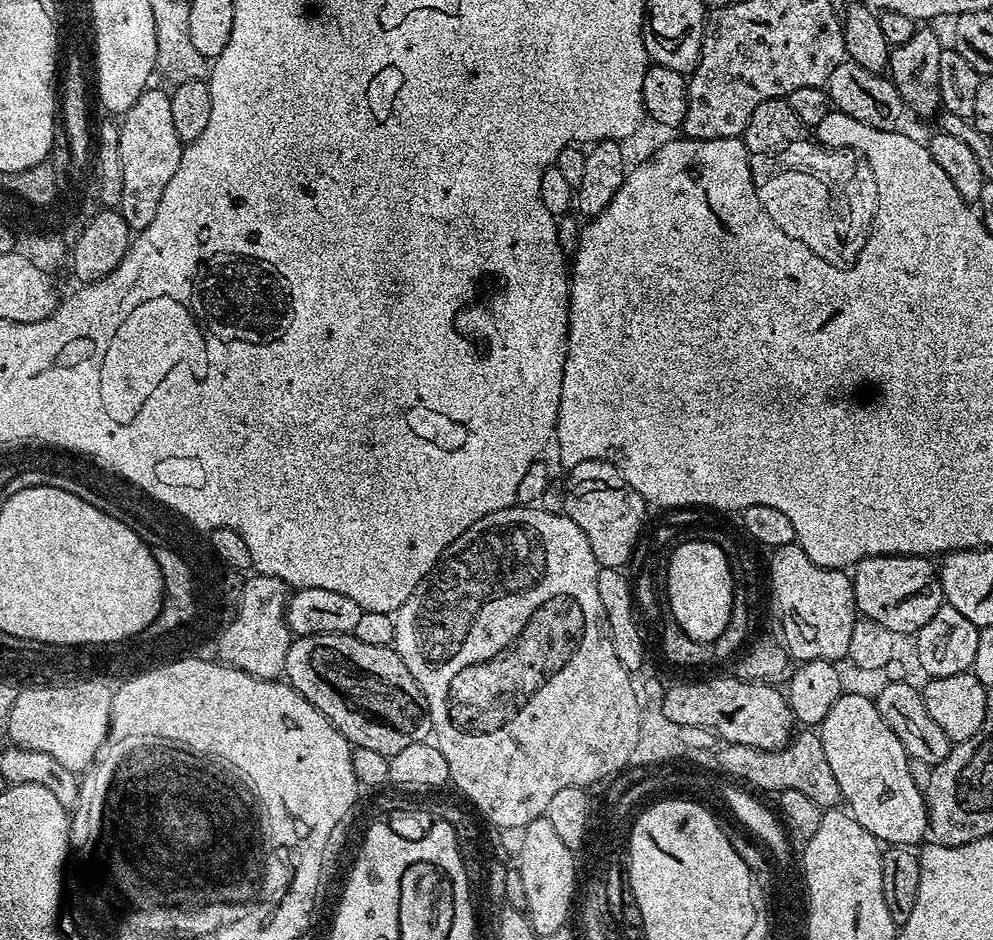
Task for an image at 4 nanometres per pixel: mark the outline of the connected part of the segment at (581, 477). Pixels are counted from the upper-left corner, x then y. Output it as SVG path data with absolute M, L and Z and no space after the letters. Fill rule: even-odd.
M583 460L567 475L564 480L564 515L570 517L582 534L586 534L586 542L590 542L590 550L594 550L594 558L601 568L623 569L644 528L646 501L630 482L626 482L626 478L622 478L619 470L605 460Z

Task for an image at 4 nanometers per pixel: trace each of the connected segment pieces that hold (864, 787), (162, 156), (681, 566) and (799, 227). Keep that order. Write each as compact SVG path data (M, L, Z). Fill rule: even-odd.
M845 691L830 706L830 714L826 714L824 721L818 725L822 750L826 750L826 759L830 762L830 771L844 795L843 803L847 811L863 828L870 830L876 839L888 846L916 846L923 836L929 835L928 830L928 802L925 793L916 785L912 777L913 761L908 756L898 740L898 735L890 730L890 726L883 721L876 701L870 695L859 696L856 692Z
M150 86L130 106L128 112L123 113L120 125L120 153L122 154L122 198L119 211L126 222L126 226L133 232L141 232L150 222L154 222L154 214L158 214L158 202L162 202L162 190L174 178L174 170L178 170L178 162L182 158L185 145L180 143L178 130L174 130L174 117L170 114L171 95L156 86Z
M684 538L667 557L666 571L667 611L694 642L712 644L726 629L735 597L732 564L726 554L712 541Z
M805 138L776 156L752 156L752 181L764 213L818 258L850 266L866 246L878 206L874 170L853 148L826 148Z

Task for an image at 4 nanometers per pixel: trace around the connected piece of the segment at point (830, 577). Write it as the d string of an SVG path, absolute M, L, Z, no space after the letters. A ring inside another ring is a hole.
M797 543L773 548L769 556L772 557L768 560L768 580L772 583L772 596L780 607L780 620L784 623L782 640L789 657L796 662L805 660L840 662L840 659L843 661L850 650L850 634L854 634L854 626L858 619L851 575L838 568L823 568L810 562L810 558L806 558L806 554Z

